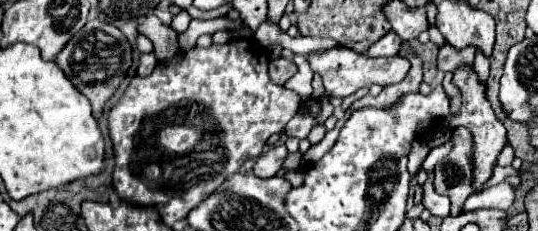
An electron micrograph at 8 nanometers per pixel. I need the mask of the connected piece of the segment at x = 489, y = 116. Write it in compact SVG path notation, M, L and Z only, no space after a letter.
M463 67L463 69L457 69L455 75L453 75L453 85L461 91L461 109L459 113L449 113L447 119L443 119L443 125L445 127L467 127L471 131L471 137L473 137L473 143L475 147L471 149L471 165L473 165L473 187L475 187L475 193L483 191L483 185L487 183L487 179L491 179L491 171L495 169L497 165L497 155L501 153L501 149L505 147L507 143L507 131L505 127L497 121L487 97L485 97L485 87L477 81L477 73L469 67Z

